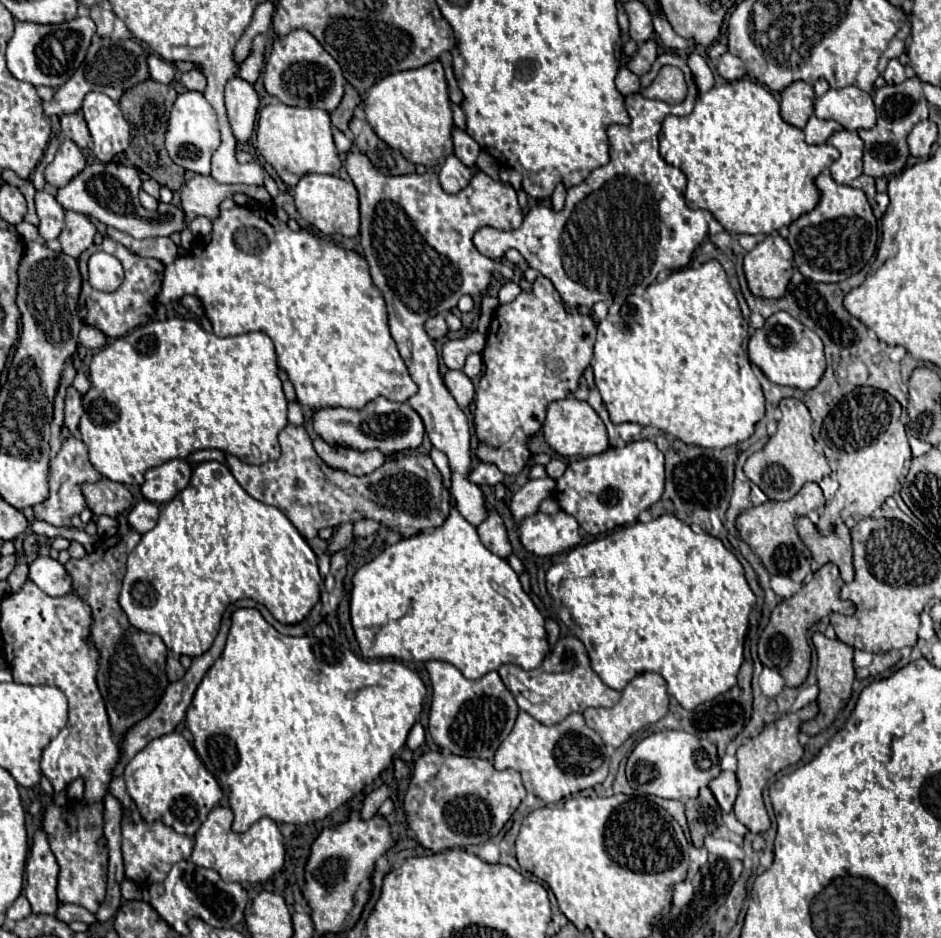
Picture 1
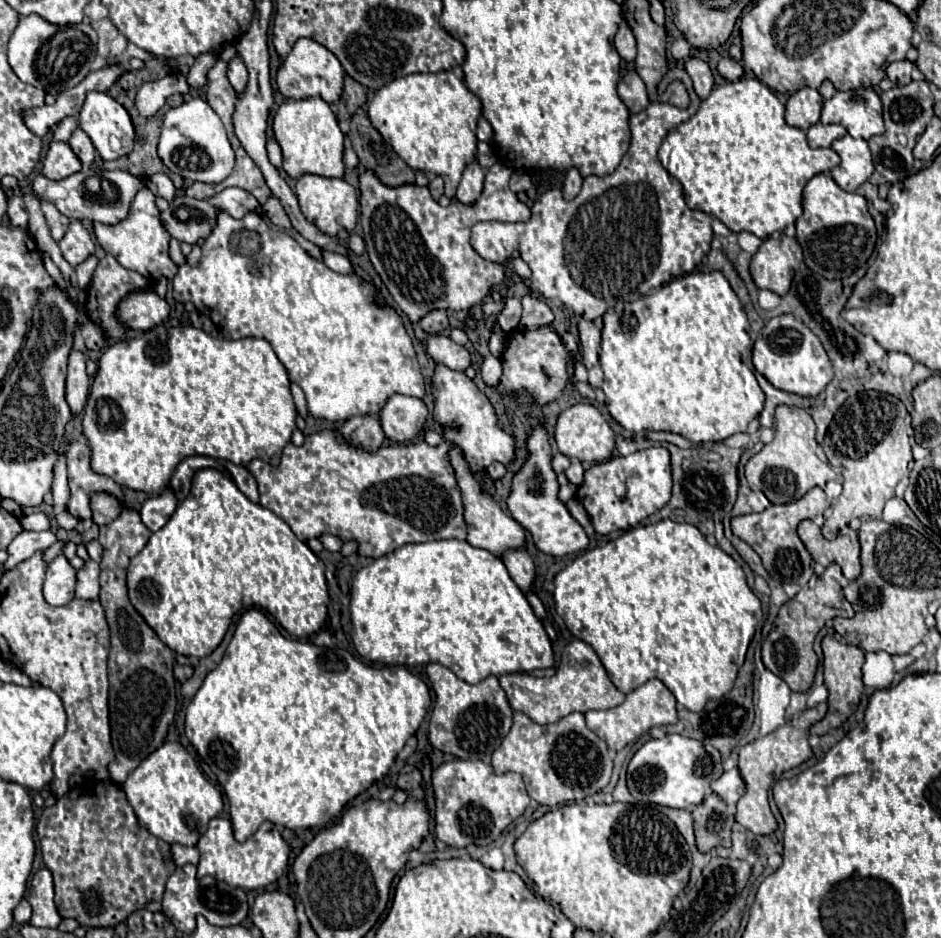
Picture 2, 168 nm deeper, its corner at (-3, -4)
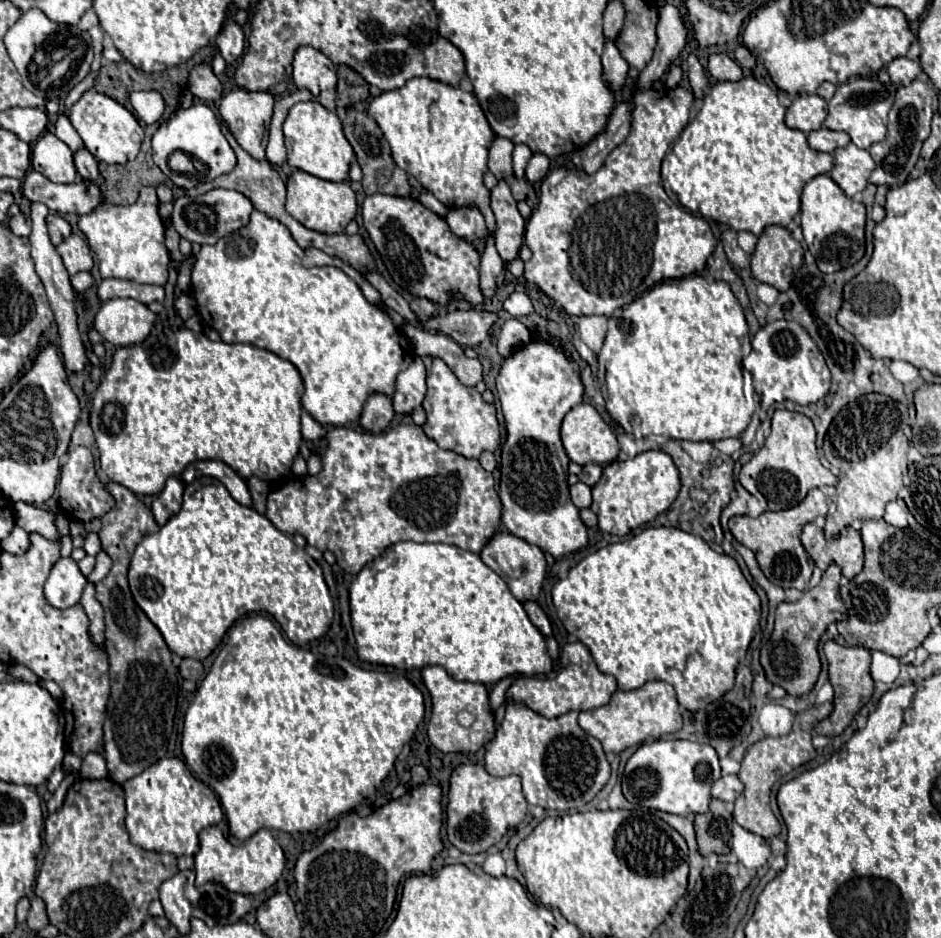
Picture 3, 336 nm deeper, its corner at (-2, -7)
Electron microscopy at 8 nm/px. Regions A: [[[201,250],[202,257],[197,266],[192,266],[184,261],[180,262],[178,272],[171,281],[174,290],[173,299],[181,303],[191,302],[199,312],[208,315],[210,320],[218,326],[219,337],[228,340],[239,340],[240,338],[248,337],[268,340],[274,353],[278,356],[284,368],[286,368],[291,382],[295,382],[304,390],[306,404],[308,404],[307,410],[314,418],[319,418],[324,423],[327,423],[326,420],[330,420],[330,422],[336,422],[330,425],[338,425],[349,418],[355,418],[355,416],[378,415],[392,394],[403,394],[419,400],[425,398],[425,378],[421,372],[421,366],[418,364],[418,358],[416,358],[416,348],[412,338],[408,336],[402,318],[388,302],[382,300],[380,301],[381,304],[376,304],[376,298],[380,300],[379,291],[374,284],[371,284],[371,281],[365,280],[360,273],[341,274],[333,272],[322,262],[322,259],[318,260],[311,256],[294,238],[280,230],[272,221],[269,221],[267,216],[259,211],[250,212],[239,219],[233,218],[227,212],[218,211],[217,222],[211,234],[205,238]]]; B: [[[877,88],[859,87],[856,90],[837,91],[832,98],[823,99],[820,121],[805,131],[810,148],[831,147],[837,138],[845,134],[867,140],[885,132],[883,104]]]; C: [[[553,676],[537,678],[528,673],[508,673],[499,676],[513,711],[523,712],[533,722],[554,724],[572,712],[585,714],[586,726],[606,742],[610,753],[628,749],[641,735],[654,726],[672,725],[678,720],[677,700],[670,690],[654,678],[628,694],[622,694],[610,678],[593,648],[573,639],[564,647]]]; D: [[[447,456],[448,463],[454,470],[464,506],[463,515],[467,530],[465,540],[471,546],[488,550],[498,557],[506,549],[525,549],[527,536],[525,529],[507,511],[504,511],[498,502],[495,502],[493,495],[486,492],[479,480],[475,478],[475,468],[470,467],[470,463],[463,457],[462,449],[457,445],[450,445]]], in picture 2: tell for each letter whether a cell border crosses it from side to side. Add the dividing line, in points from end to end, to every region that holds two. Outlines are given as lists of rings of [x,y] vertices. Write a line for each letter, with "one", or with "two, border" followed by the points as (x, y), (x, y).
A: one
B: two, border (820, 120), (824, 124), (838, 123), (847, 133)
C: two, border (625, 695), (625, 698), (614, 707), (608, 709), (589, 709), (584, 713)
D: one

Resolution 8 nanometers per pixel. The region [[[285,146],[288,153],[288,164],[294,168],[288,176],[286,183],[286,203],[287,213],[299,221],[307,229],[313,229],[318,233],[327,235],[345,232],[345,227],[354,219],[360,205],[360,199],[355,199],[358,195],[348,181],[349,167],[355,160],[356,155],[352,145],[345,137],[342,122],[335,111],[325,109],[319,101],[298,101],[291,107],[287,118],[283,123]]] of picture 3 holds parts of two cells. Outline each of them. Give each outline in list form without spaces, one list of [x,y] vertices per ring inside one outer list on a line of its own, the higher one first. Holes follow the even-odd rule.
[[[298,101],[291,107],[283,123],[288,164],[326,181],[346,182],[349,167],[356,155],[345,137],[342,122],[335,111],[325,109],[319,101]]]
[[[296,168],[292,172],[286,183],[287,213],[307,229],[313,229],[318,233],[331,235],[345,232],[345,227],[354,219],[360,205],[360,199],[355,199],[358,193],[350,186],[350,182],[326,181]]]

